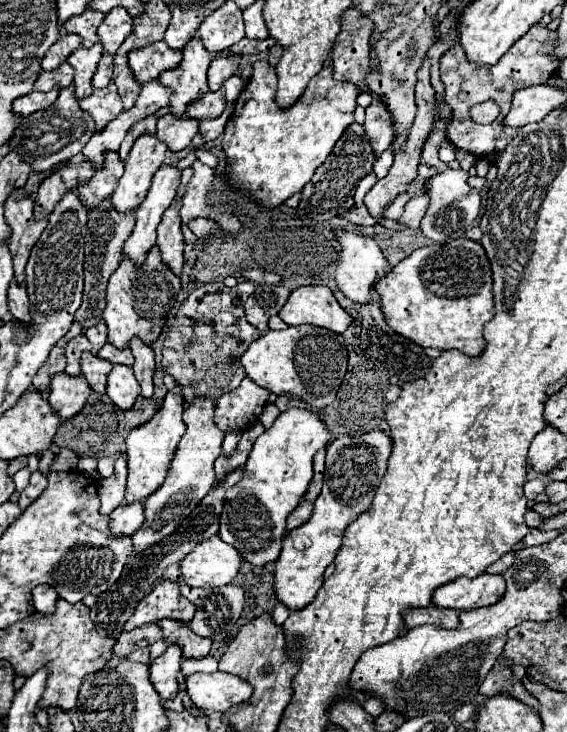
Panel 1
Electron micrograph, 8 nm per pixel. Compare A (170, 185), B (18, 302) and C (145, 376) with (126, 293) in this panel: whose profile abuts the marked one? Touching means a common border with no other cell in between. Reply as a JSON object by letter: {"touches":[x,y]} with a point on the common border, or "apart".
{"A":{"touches":[142,262]},"B":"apart","C":{"touches":[141,340]}}

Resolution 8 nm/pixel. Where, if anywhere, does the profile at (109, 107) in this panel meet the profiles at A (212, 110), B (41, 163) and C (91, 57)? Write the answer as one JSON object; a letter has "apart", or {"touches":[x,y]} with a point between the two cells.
{"A":"apart","B":{"touches":[87,114]},"C":{"touches":[88,96]}}

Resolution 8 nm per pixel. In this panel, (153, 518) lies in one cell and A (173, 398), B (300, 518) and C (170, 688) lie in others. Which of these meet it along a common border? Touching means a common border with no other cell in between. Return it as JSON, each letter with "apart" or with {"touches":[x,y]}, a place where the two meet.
{"A":{"touches":[174,453]},"B":"apart","C":"apart"}

